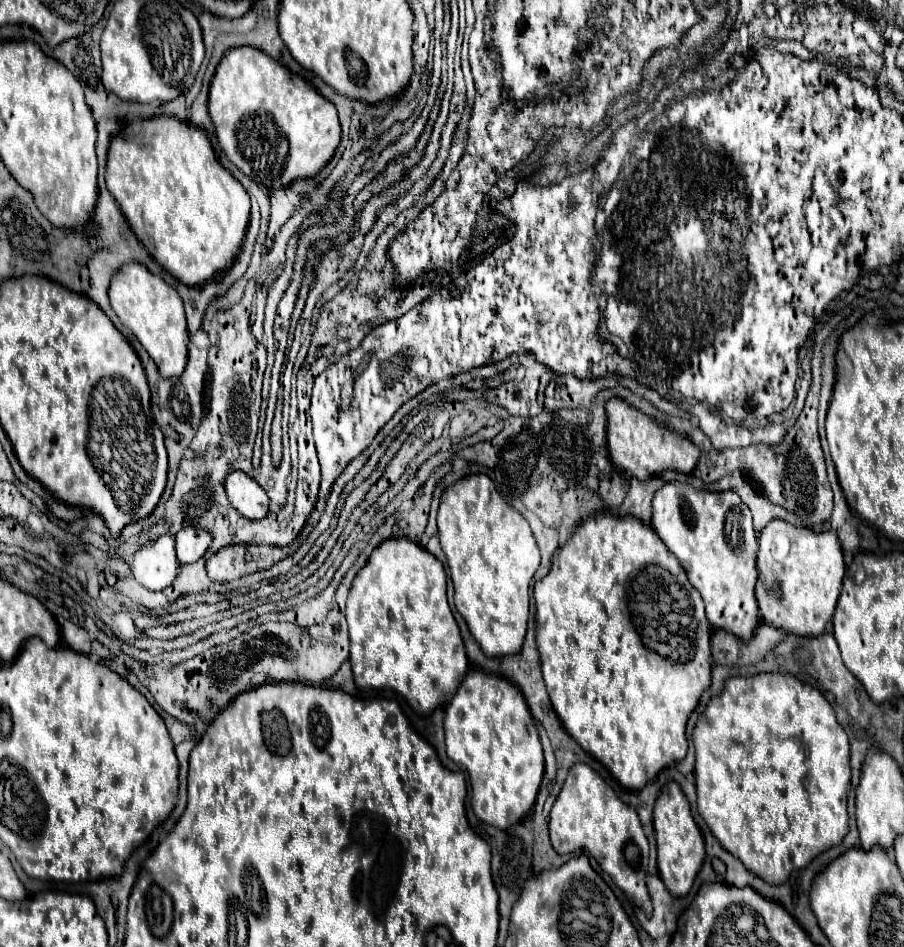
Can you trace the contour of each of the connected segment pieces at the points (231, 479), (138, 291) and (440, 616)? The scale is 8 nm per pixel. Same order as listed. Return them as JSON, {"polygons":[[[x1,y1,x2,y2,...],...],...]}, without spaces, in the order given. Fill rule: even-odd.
{"polygons":[[[242,471,228,473,224,481,224,489,228,501,232,503,232,507,236,507,236,511,240,511,240,515,248,519,262,519,268,513,270,501,264,489,246,473]],[[130,263,116,271,108,295,118,319,142,343,142,347,158,365,160,375,178,377,186,367,188,353,188,329,180,295,164,279,150,273,148,267,144,267,142,263]],[[386,539,372,551,350,587,346,621,350,627,350,665,356,685,362,689,392,689,420,715,448,703,470,669,460,629,448,605,446,571,430,551,412,539]]]}

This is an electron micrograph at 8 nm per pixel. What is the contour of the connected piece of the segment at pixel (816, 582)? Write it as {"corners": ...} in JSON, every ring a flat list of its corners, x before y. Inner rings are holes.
{"corners":[[772,519,758,537,758,583,756,601,764,623,770,623,798,637,818,637,832,619,846,563,834,533,814,533]]}

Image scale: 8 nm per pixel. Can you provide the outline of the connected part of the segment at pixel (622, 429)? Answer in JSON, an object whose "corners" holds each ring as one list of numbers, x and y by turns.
{"corners":[[612,397,606,403,608,415,608,451,614,465,630,471,640,481,650,475,660,475,666,469,674,469,680,473,692,473,698,459,700,449,686,437,676,435,672,429,656,423,650,415,644,415,640,409,628,405,620,397]]}

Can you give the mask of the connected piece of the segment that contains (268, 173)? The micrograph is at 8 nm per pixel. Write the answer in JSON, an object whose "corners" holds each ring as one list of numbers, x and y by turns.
{"corners":[[232,47,224,53,208,91,208,113,216,127,216,137,226,157,250,179,268,189,284,189,286,185,312,177,334,155,340,143,340,123,336,107,324,99,302,77,276,63,268,53,256,47]]}

